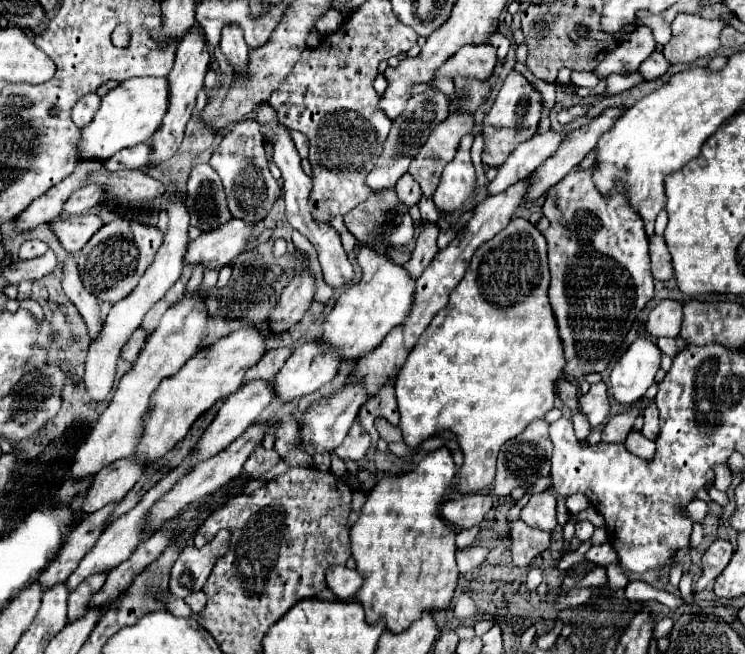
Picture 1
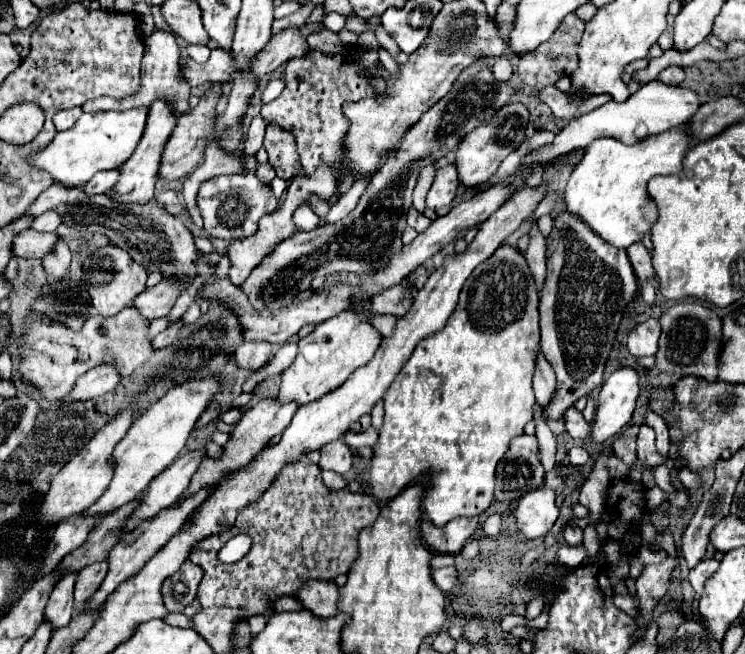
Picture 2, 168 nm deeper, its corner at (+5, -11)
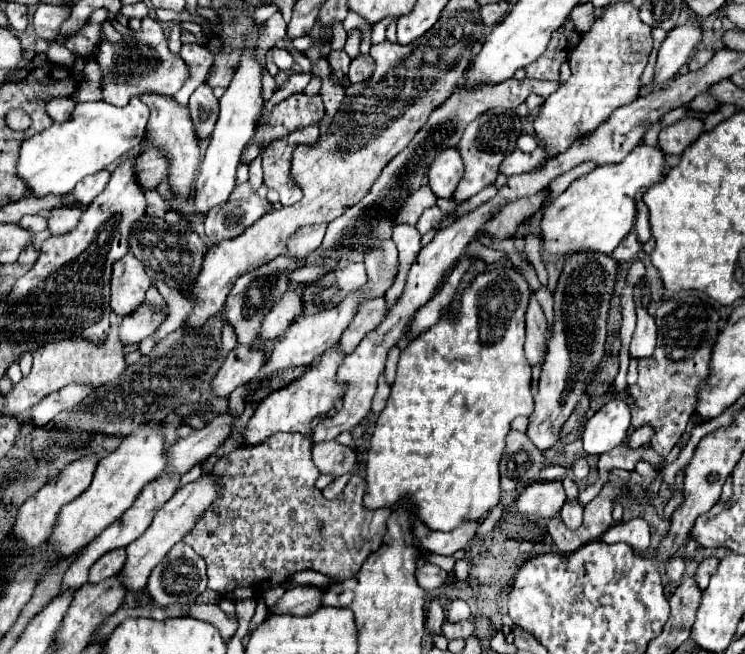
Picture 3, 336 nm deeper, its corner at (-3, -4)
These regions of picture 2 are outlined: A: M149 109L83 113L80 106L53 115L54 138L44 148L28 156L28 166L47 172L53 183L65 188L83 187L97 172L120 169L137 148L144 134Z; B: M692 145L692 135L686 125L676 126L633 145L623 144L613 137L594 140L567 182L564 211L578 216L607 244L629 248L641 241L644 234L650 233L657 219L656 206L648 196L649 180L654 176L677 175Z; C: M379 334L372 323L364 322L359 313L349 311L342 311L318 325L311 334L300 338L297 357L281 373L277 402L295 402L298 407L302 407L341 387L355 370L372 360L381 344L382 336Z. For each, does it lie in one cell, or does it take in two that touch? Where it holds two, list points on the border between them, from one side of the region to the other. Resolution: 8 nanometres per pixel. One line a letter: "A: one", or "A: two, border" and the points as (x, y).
A: two, border (84, 113), (67, 129), (55, 131)
B: one
C: one

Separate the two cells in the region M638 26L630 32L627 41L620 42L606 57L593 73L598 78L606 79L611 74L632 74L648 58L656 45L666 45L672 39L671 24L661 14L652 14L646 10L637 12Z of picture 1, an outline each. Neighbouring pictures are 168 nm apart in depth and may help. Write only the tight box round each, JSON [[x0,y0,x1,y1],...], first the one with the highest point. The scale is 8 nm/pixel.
[[637,10,672,45],[593,24,656,79]]

